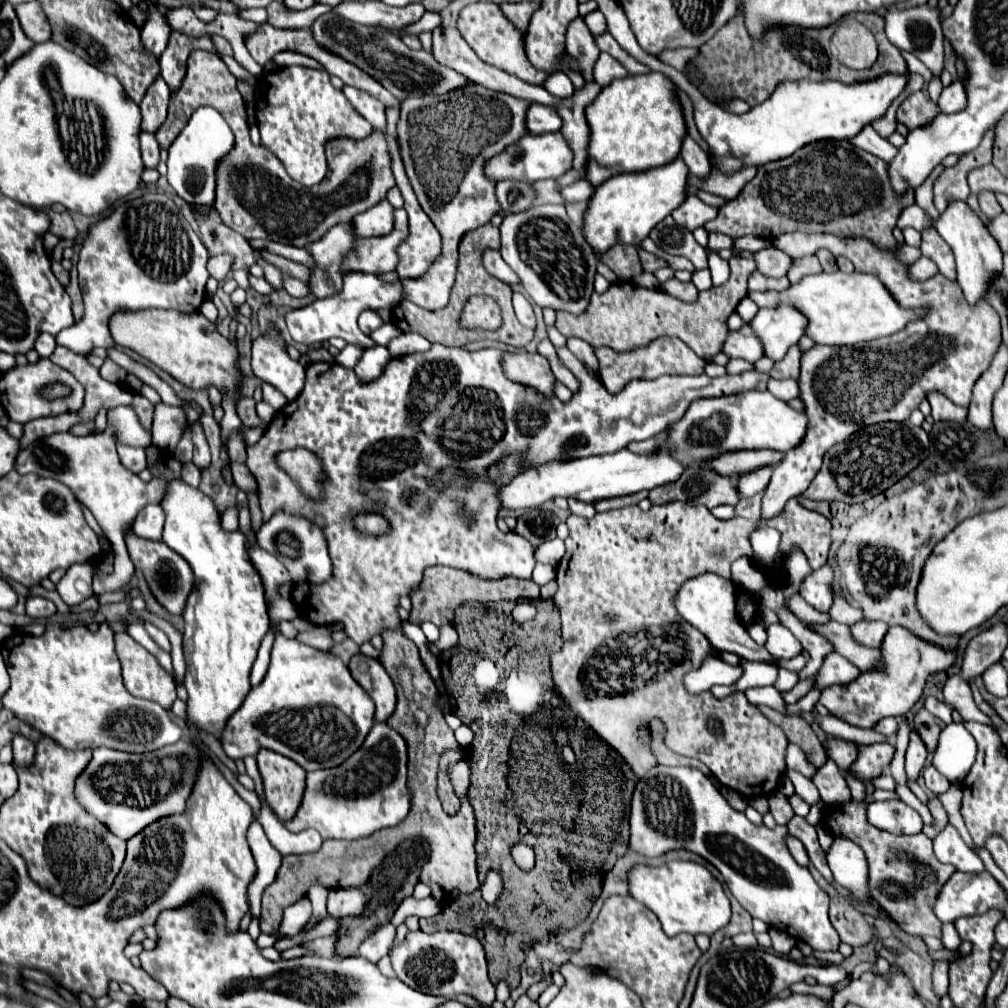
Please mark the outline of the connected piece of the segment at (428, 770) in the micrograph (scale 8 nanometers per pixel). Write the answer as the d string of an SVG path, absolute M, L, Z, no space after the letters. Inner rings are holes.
M402 624L398 630L382 630L382 656L380 662L384 664L386 672L390 674L396 686L396 710L386 720L394 730L398 730L408 742L408 786L412 790L412 810L400 824L412 824L414 836L424 836L430 842L430 858L422 866L420 882L432 888L432 896L440 904L448 904L456 900L460 894L470 894L478 888L476 878L476 820L474 810L466 798L470 788L470 760L464 758L450 766L450 780L460 798L460 812L456 816L444 814L440 808L440 800L436 794L436 772L438 772L438 758L444 750L456 748L458 742L454 738L452 728L446 724L442 710L438 708L438 688L430 678L428 670L424 668L418 650L402 650Z

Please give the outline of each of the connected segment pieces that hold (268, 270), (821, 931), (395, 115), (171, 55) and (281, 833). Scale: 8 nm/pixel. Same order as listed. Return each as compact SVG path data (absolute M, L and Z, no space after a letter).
M254 252L256 254L256 258L258 258L258 264L262 266L262 270L264 270L264 280L276 290L276 292L280 292L282 290L282 270L278 270L276 266L272 266L272 264L268 264L268 262L264 262L262 258L260 258L260 254L258 252Z
M652 768L634 790L632 812L630 812L630 848L644 858L658 858L670 850L688 850L718 868L724 882L728 884L732 896L746 908L754 918L790 934L792 938L810 944L814 950L838 950L840 938L828 920L828 894L816 884L810 870L800 866L786 846L788 828L776 826L774 830L764 824L752 824L744 812L734 810L720 790L712 784L708 776L694 768Z
M387 108L386 109L387 128L388 128L388 131L390 132L390 134L392 134L396 138L396 141L397 141L398 145L399 145L399 142L398 142L398 139L397 139L396 124L399 120L399 114L400 114L400 111L397 108Z
M182 32L170 34L170 42L160 56L160 74L170 88L170 94L174 94L174 90L178 90L178 86L182 86L182 78L186 74L186 58L196 48L206 50L206 52L216 52L210 34L200 36L200 42L198 42L198 38L192 38Z
M264 800L260 804L260 826L272 840L272 846L282 854L308 854L316 852L322 844L322 836L316 830L304 830L298 834L288 832Z

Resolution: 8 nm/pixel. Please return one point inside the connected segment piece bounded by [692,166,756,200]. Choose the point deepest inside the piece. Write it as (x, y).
(728, 186)

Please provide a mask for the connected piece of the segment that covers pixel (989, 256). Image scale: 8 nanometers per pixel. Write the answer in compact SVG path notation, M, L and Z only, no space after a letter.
M952 202L950 208L944 214L940 214L934 228L938 230L938 234L948 242L948 246L954 252L958 284L964 292L966 302L970 302L970 306L976 306L978 302L984 300L990 282L1002 272L1002 252L1000 252L996 240L988 234L986 226L982 226L982 220L970 210L970 206L966 202Z

